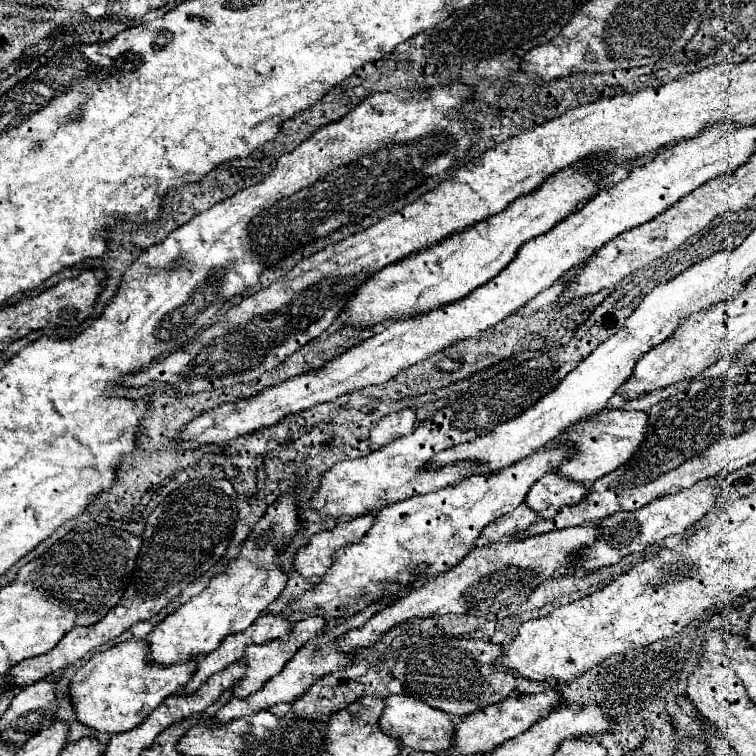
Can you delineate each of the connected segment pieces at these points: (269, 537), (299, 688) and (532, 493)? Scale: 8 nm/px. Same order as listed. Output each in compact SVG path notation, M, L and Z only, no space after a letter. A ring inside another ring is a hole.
M293 495L277 499L253 527L241 549L241 557L231 561L223 575L213 577L199 595L153 627L153 631L145 637L149 645L145 659L157 665L185 663L213 653L223 637L247 629L267 609L267 605L277 599L287 583L287 575L277 565L277 551L285 545L285 539L291 539L295 531L299 531L299 519L295 515L297 503Z
M321 633L317 635L311 643L307 643L303 649L299 649L299 653L283 667L281 673L277 673L275 677L271 677L257 693L245 697L245 699L229 699L217 713L217 723L227 723L235 717L241 717L241 715L251 715L251 713L259 713L263 709L269 709L277 703L293 703L295 699L299 699L319 677L327 675L327 673L333 673L333 671L339 671L339 669L345 669L349 667L349 661L345 655L341 655L337 649L335 649L335 639L327 639L327 633Z
M547 473L531 485L525 505L537 511L543 519L551 519L563 505L577 505L583 497L583 491L583 485L567 481L555 473Z

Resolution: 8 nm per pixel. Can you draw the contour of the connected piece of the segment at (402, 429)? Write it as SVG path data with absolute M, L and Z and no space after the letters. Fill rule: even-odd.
M403 409L393 415L385 415L369 433L371 447L383 447L399 437L409 435L415 429L415 409Z

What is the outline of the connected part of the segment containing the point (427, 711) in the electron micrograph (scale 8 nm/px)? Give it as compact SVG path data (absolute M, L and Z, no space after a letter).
M389 695L383 701L385 701L385 707L383 707L383 713L379 715L379 729L389 737L393 737L397 743L401 743L401 747L437 753L453 745L455 727L451 723L451 715L439 713L439 709L431 709L425 701L419 701L407 695Z

